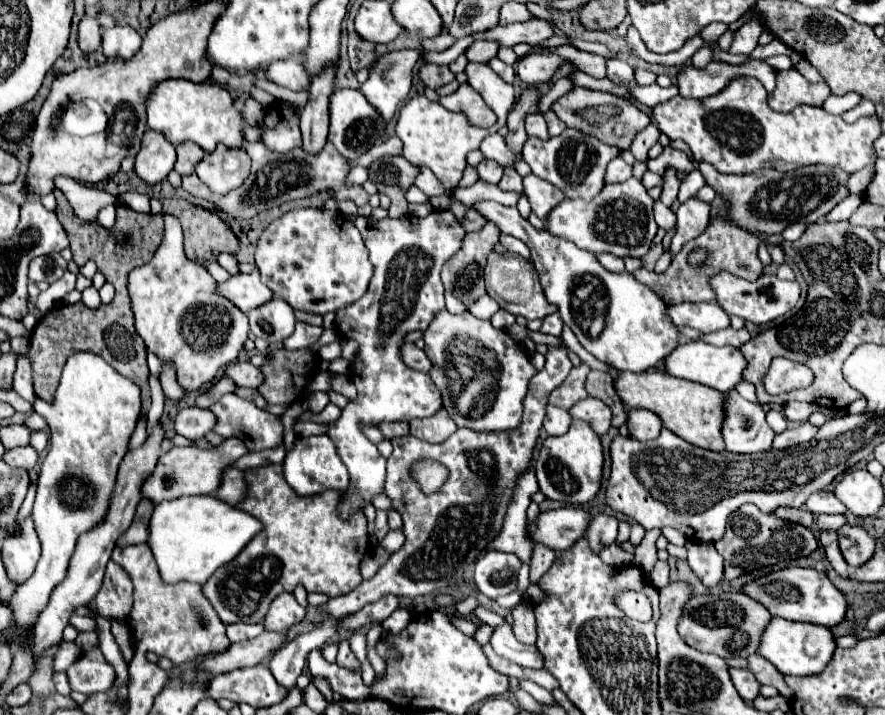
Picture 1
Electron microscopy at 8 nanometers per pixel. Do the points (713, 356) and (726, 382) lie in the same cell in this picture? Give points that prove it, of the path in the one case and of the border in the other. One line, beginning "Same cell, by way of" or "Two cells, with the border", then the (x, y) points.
Same cell, by way of (730, 366)

